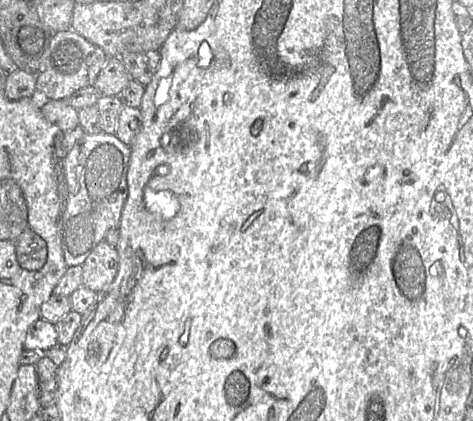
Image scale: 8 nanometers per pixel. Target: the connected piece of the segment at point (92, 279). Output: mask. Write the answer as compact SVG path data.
M100 242L82 264L82 285L94 292L104 291L115 279L119 267L116 248Z

